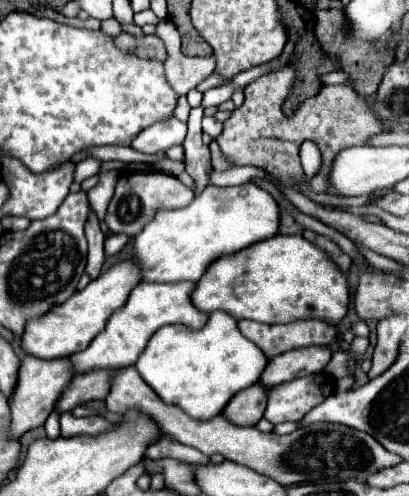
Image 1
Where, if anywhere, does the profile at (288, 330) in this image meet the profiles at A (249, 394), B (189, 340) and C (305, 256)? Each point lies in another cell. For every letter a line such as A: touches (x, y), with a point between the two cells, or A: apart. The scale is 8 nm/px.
A: apart
B: touches (251, 340)
C: touches (288, 322)

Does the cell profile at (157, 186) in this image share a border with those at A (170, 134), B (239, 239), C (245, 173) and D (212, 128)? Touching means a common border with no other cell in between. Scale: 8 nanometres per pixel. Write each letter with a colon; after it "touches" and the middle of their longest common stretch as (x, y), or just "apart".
A: apart
B: touches (167, 209)
C: apart
D: apart

